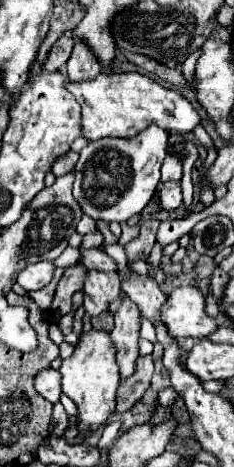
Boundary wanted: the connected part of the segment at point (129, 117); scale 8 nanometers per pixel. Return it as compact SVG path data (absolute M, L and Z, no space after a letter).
M99 73L95 79L79 83L69 81L65 87L81 105L81 131L89 141L103 137L131 137L147 127L147 123L157 123L169 133L185 135L201 123L199 113L181 93L161 87L141 73Z

